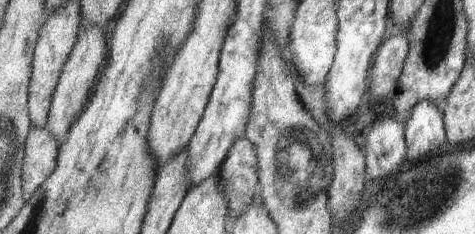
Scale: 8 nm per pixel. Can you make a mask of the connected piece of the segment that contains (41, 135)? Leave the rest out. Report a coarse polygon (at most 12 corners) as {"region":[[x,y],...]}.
{"region":[[34,126],[23,190],[34,194],[57,168],[60,146]]}

